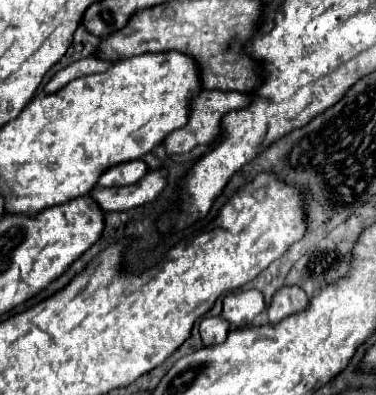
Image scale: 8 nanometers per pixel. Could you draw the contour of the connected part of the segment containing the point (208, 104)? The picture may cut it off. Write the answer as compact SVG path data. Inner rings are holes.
M200 91L198 95L194 95L194 103L190 103L190 111L188 111L188 123L178 129L178 131L172 131L164 141L164 149L166 149L166 155L174 155L174 153L190 153L194 147L208 147L212 145L218 135L220 135L220 121L222 121L222 115L232 111L232 109L240 109L240 107L246 107L250 103L250 97L248 95L242 95L242 93L224 93L224 91Z

